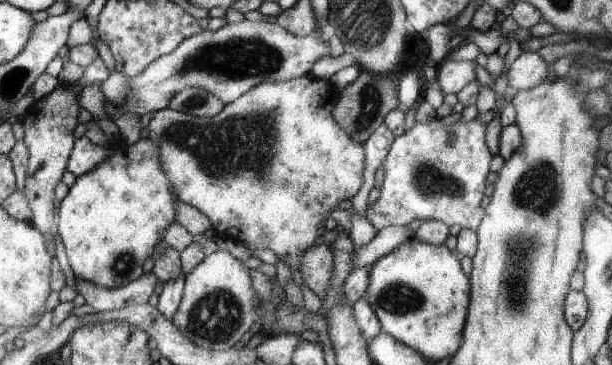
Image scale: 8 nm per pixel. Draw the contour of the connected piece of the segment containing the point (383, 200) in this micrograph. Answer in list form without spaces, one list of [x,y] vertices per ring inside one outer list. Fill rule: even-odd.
[[[440,118],[416,122],[415,126],[395,137],[383,160],[385,178],[380,197],[368,206],[367,222],[376,231],[391,225],[407,226],[413,220],[439,220],[447,226],[461,226],[476,231],[486,212],[481,208],[485,196],[491,152],[485,144],[485,124],[477,119],[444,126]]]

